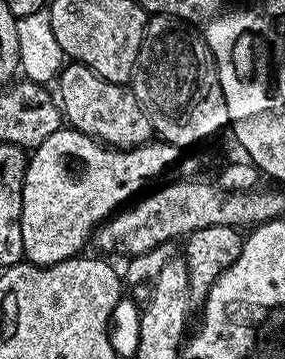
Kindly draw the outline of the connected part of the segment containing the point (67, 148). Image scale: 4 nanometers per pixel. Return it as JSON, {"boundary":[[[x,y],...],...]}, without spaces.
{"boundary":[[[64,128],[53,132],[45,144],[30,151],[27,159],[21,192],[24,259],[35,266],[52,266],[76,257],[97,227],[140,192],[158,183],[162,174],[174,168],[179,154],[180,147],[162,140],[116,150],[80,130]]]}

